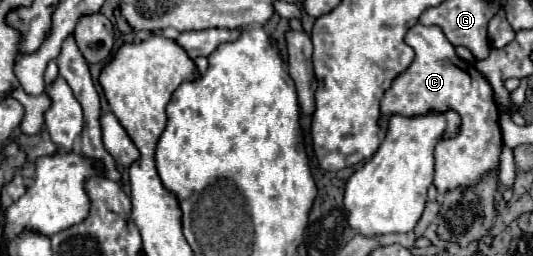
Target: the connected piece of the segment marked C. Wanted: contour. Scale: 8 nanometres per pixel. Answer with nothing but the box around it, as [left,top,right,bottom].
[379,23,503,193]

